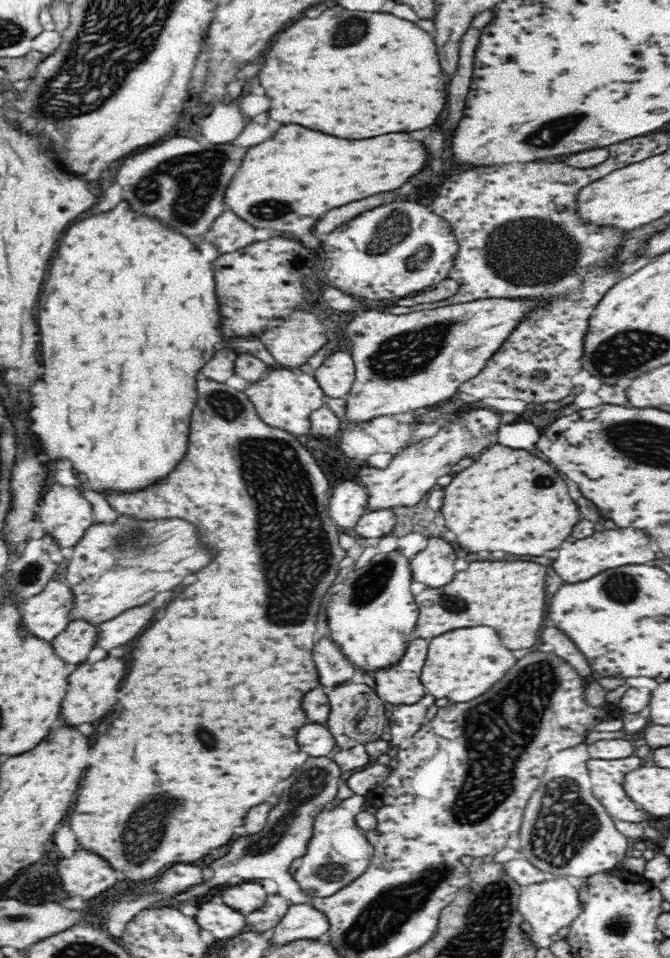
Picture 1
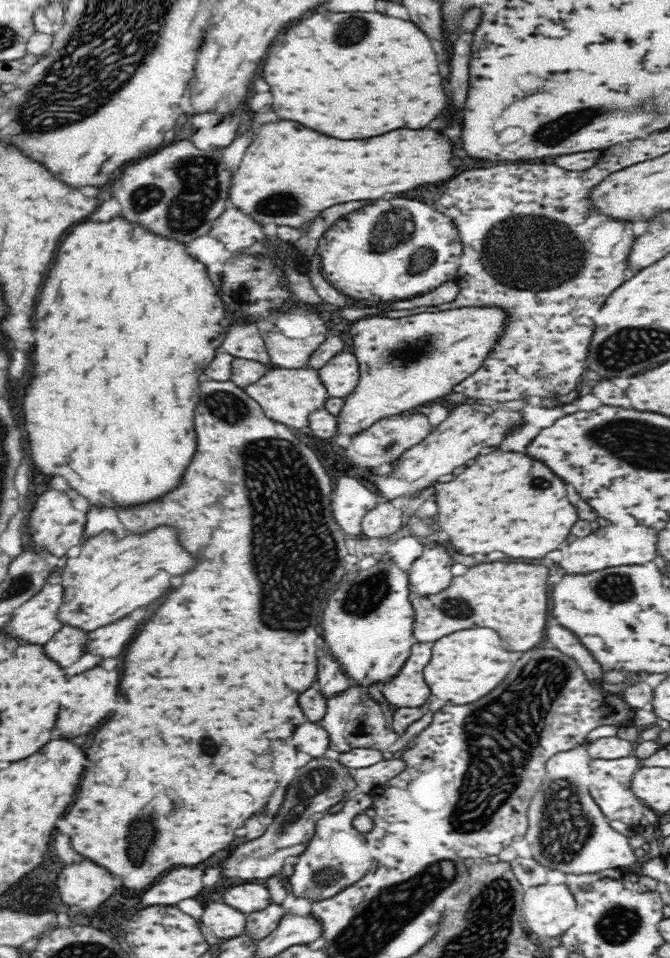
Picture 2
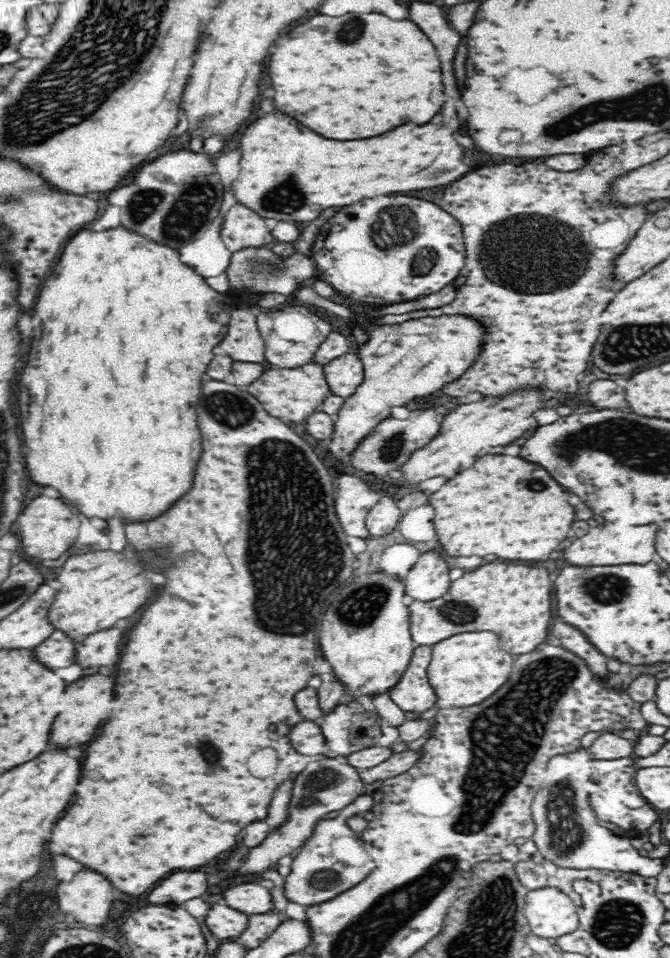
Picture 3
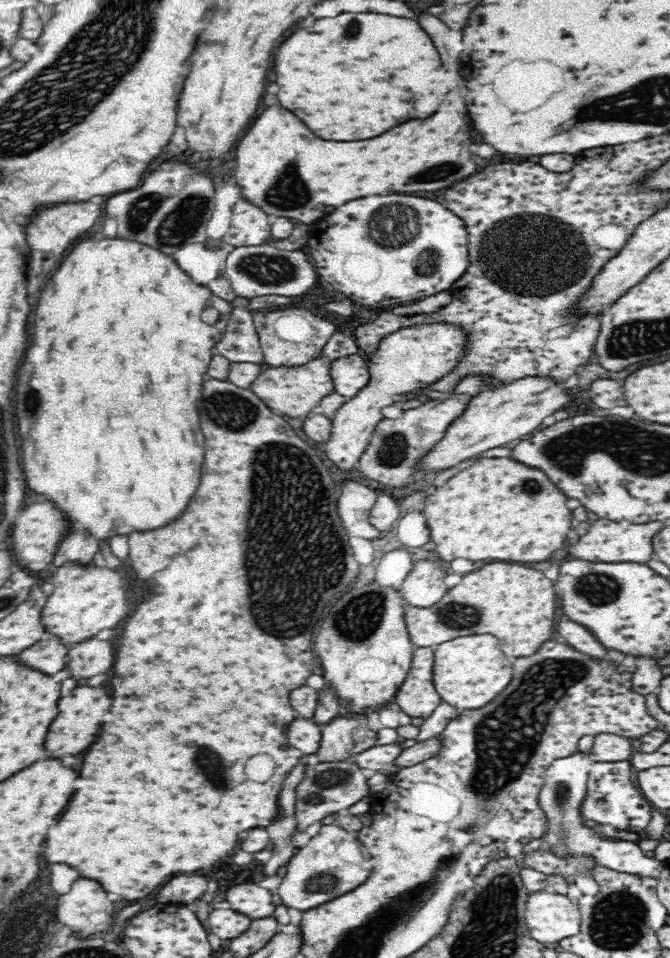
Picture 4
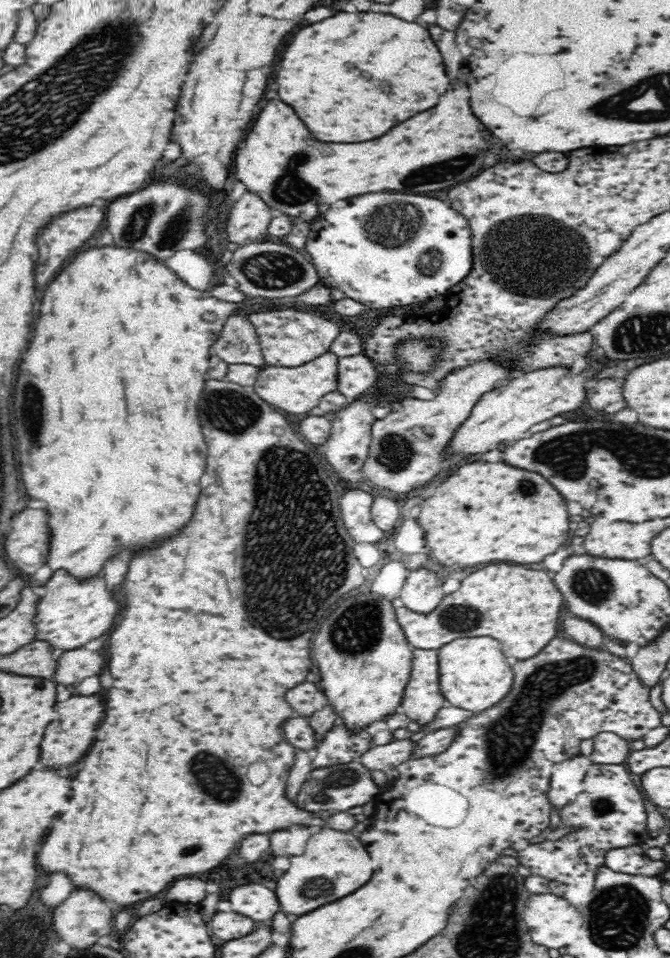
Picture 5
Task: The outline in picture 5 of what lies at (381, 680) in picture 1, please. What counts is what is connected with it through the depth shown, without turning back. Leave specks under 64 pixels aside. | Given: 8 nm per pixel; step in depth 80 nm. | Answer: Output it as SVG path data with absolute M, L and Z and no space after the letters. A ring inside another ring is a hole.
M413 650L410 680L400 700L398 710L421 725L432 722L438 709L447 704L438 686L437 656L435 650Z

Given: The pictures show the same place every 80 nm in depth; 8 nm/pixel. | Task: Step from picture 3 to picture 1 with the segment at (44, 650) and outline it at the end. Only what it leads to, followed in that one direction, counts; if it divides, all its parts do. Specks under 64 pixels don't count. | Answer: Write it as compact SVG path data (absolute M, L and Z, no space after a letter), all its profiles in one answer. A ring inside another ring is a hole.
M83 618L70 621L66 630L51 641L52 646L68 664L85 662L97 644L97 626Z

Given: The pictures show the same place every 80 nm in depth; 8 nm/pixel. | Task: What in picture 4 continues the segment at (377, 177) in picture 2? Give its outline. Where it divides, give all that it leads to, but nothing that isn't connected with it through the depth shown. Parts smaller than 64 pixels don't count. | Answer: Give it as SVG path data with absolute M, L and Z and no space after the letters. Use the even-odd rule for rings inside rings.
M442 102L438 112L426 120L410 120L390 132L376 136L372 140L354 140L354 142L324 142L316 138L306 124L302 124L292 112L272 106L264 110L258 120L250 126L236 146L236 182L242 190L240 196L256 204L258 208L270 216L294 218L304 224L311 225L322 216L324 208L318 206L340 206L348 200L356 200L370 194L386 192L418 192L418 190L440 190L448 188L458 180L476 172L474 156L468 146L474 142L474 134L470 124L466 122L466 106L454 102Z

